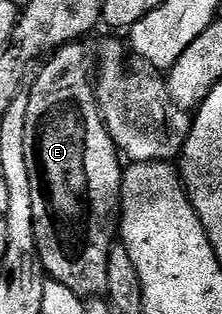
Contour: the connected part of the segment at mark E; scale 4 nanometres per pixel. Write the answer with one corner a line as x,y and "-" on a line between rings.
81,42
64,44
44,61
45,69
37,76
33,88
28,89
27,102
27,174
31,174
31,214
35,222
35,238
37,239
37,253
41,256
41,264
45,267
48,279
58,280
68,289
73,290
84,298
101,298
108,293
107,288
107,260
111,254
115,241
119,236
119,221
121,218
121,177
123,164
117,161
119,149
113,143
111,134
101,116
101,106
97,101
97,85
95,83
95,56
85,49

